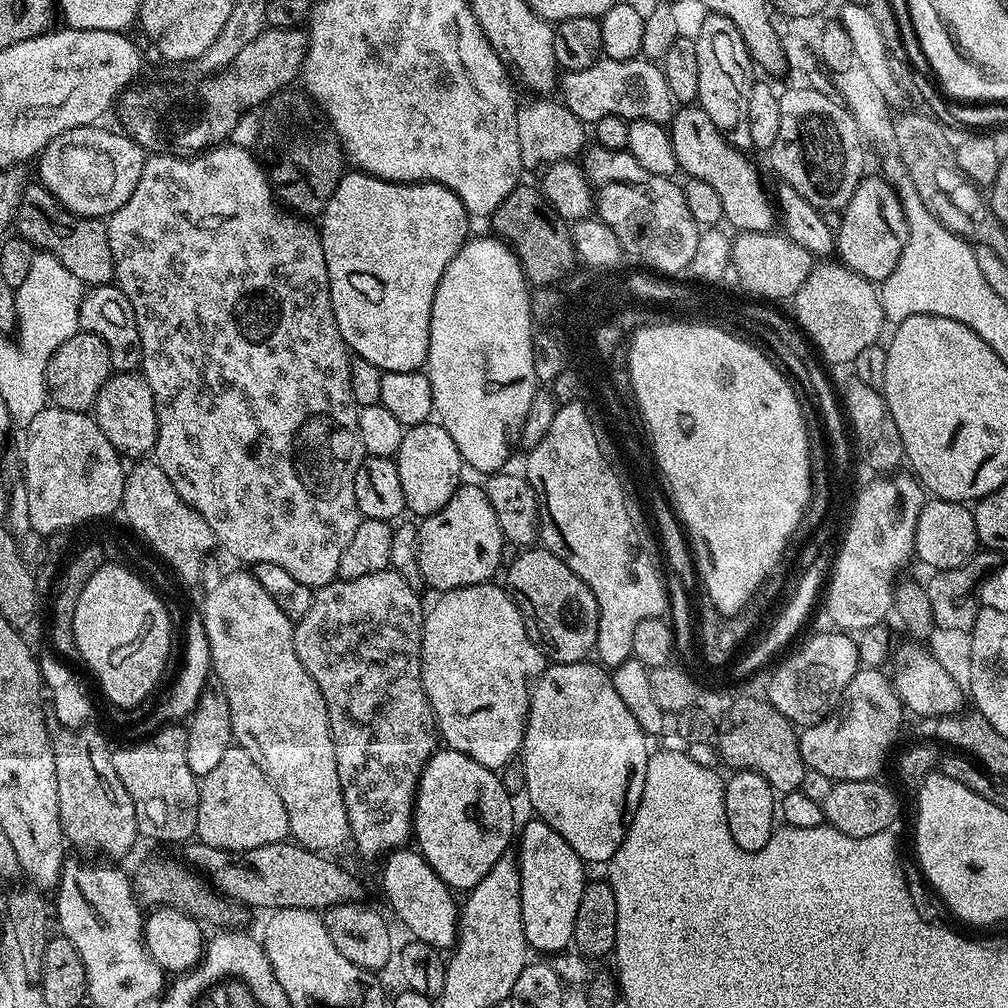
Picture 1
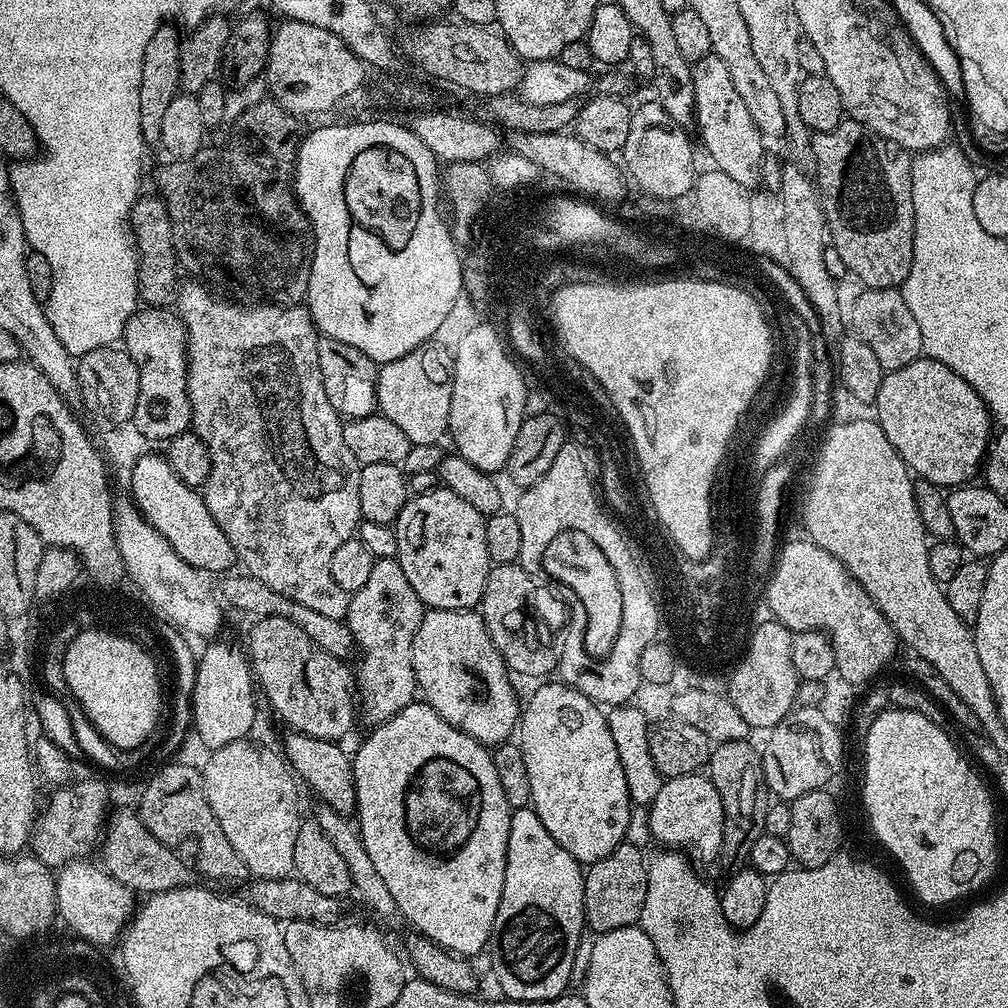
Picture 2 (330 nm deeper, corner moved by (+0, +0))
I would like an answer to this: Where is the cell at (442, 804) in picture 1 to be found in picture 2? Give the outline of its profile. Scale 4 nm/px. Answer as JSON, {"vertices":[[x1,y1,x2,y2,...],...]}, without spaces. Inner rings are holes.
{"vertices":[[427,702,407,704,401,712,394,714,394,718,384,724,375,725,371,731,372,733,361,742,360,749,352,756,352,777,356,791,354,820,358,825,362,846,366,854,370,854,370,862,374,862,374,870,378,870,382,882,386,882,386,890,390,890,390,895,394,897,401,917,405,921,408,919,419,935,433,940,438,947,458,956,473,958,472,956,488,948,488,939,492,937,494,926,494,914,498,914,498,902,502,902,502,886,506,878,506,846,510,834,510,818,513,814,513,809,509,808,506,802,506,794,502,794,491,751,474,738,470,738,470,734,450,726,450,722,443,720]]}

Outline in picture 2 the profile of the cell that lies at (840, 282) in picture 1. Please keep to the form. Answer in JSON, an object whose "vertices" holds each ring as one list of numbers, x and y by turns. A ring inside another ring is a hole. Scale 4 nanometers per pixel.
{"vertices":[[864,288,861,293,852,304,852,328,856,331,853,333,874,350,874,358,878,358,885,373,921,359,922,330,918,330,918,322,914,322,914,314,910,314,910,306,906,306,903,291,900,288]]}

